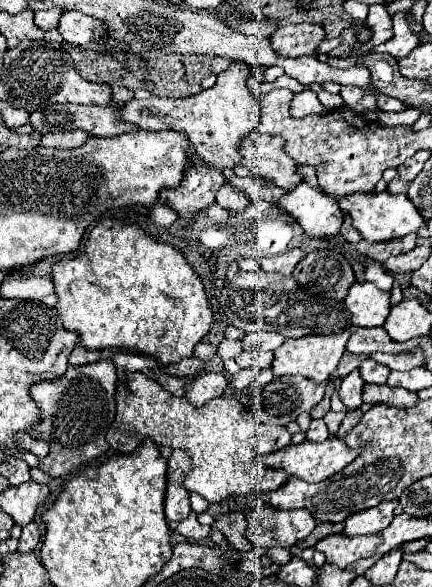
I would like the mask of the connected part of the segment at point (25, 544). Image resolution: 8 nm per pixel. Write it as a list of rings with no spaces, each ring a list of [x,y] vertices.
[[[35,521],[25,525],[23,533],[21,533],[21,539],[19,539],[19,549],[17,551],[19,553],[33,551],[37,547],[37,543],[39,543],[39,537],[41,537],[41,533],[39,533],[39,525]]]

